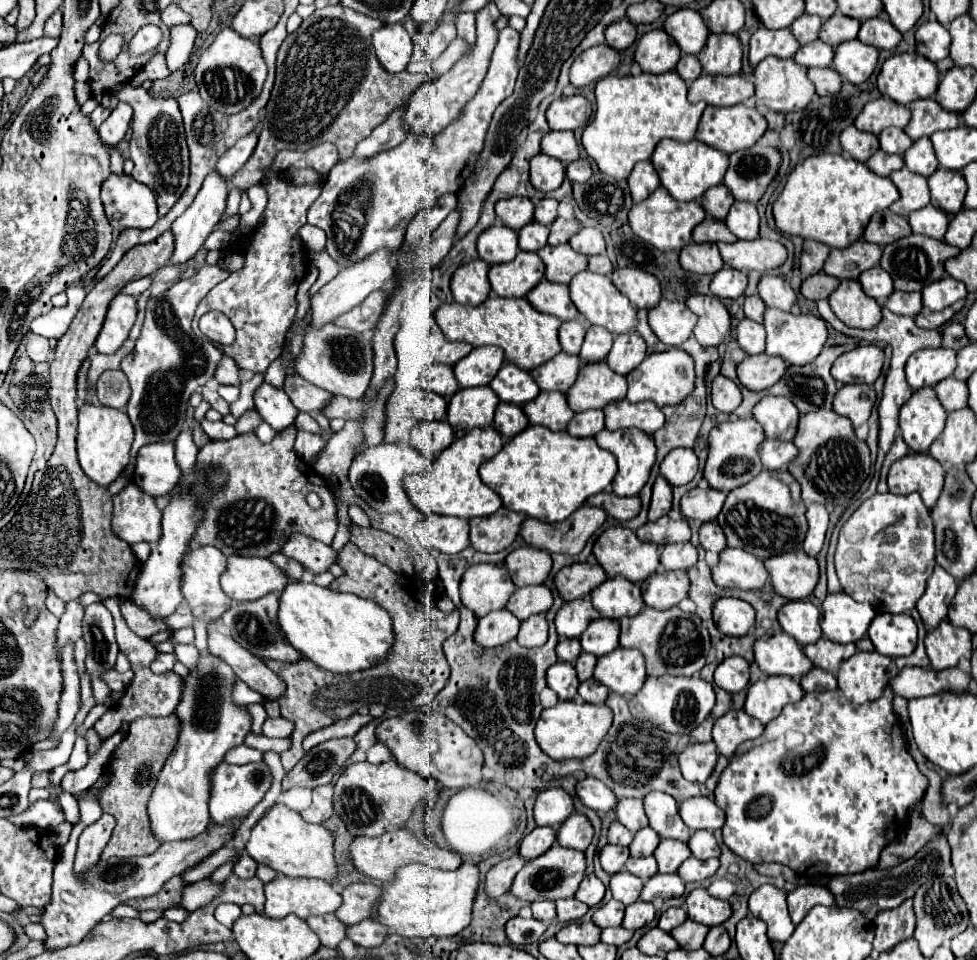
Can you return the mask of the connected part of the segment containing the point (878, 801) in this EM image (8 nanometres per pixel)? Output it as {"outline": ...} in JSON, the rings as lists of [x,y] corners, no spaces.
{"outline":[[[891,688],[869,706],[853,706],[839,690],[809,692],[801,702],[787,704],[757,740],[741,744],[715,788],[715,804],[727,816],[723,840],[731,852],[751,864],[777,862],[799,874],[837,876],[875,868],[881,848],[905,834],[909,812],[929,786],[907,752],[891,702]]]}

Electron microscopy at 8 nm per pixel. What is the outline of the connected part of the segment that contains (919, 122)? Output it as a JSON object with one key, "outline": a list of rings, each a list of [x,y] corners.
{"outline":[[[915,100],[911,102],[911,122],[905,126],[905,132],[911,140],[931,136],[939,130],[951,130],[959,126],[959,116],[955,112],[945,112],[935,100]]]}

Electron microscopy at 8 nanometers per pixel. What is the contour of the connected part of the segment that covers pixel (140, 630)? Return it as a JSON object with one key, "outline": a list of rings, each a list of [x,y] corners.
{"outline":[[[123,602],[121,604],[121,614],[127,622],[127,626],[141,638],[151,638],[153,634],[167,630],[167,626],[163,624],[163,620],[149,616],[147,612],[143,612],[141,608],[137,608],[133,602]]]}

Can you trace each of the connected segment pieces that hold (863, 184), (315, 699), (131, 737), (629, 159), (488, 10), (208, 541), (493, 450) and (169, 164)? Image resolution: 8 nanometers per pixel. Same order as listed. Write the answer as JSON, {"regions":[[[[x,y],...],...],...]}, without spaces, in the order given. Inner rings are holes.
{"regions":[[[[819,154],[799,162],[773,204],[777,228],[791,236],[817,240],[829,248],[847,248],[857,242],[871,216],[889,208],[899,198],[899,190],[889,178],[873,174],[865,164],[839,154]]],[[[345,544],[339,554],[339,564],[345,570],[345,576],[335,578],[331,582],[331,588],[335,592],[349,592],[357,594],[361,598],[369,598],[377,602],[381,608],[385,608],[395,626],[395,644],[391,648],[389,658],[373,666],[365,672],[355,674],[331,674],[327,670],[321,670],[311,660],[301,658],[299,662],[285,664],[271,660],[267,666],[279,674],[279,678],[287,684],[285,696],[279,700],[281,704],[281,716],[295,722],[295,732],[291,736],[293,746],[289,752],[281,754],[281,764],[289,772],[301,758],[303,758],[303,738],[315,730],[321,730],[325,726],[335,724],[341,718],[349,718],[355,714],[361,706],[369,704],[385,704],[391,708],[405,708],[415,710],[421,706],[429,706],[431,700],[439,694],[439,690],[447,684],[449,678],[449,664],[443,654],[443,642],[451,634],[457,632],[459,624],[459,610],[453,612],[441,612],[437,606],[435,596],[421,589],[422,581],[416,576],[415,582],[404,585],[401,576],[395,574],[391,568],[375,560],[373,556],[363,554],[355,548],[355,544]]],[[[175,714],[165,716],[165,718],[147,716],[147,718],[137,718],[135,722],[131,722],[127,738],[119,744],[119,748],[115,750],[111,758],[111,764],[109,764],[111,780],[99,794],[103,812],[109,812],[117,820],[111,840],[101,854],[102,860],[108,860],[111,856],[117,856],[117,858],[149,856],[159,848],[161,842],[157,840],[157,836],[153,836],[153,830],[149,826],[147,802],[157,784],[161,766],[165,764],[169,752],[173,750],[177,742],[177,736],[179,736],[179,720]]],[[[675,72],[667,74],[639,74],[639,76],[607,76],[595,88],[597,110],[593,122],[585,128],[581,144],[597,162],[599,170],[615,180],[629,176],[637,162],[649,160],[655,146],[663,138],[677,142],[691,142],[705,102],[687,102],[687,84]]],[[[489,2],[483,10],[479,10],[477,12],[477,44],[473,46],[473,52],[469,56],[461,58],[449,72],[439,76],[435,82],[421,86],[409,98],[409,104],[407,104],[405,116],[403,116],[407,134],[423,134],[423,136],[433,138],[433,136],[437,136],[437,132],[443,132],[453,120],[457,120],[463,114],[465,104],[477,94],[477,88],[481,86],[481,80],[485,78],[485,72],[489,68],[489,56],[495,48],[497,32],[499,32],[495,28],[495,22],[499,16],[501,14],[499,14],[495,2]]],[[[287,428],[267,444],[263,444],[255,432],[245,432],[231,440],[209,440],[199,450],[197,464],[225,468],[229,480],[227,486],[209,500],[205,520],[199,524],[197,534],[191,540],[191,548],[215,546],[225,556],[269,558],[279,552],[285,540],[295,532],[311,536],[323,544],[333,542],[337,532],[337,516],[331,486],[295,454],[295,432],[295,428]],[[311,490],[323,500],[321,510],[313,510],[305,502],[305,494]]],[[[493,426],[471,430],[463,438],[455,440],[445,452],[441,452],[427,472],[405,478],[405,490],[411,502],[423,514],[441,514],[441,516],[457,516],[457,518],[489,516],[497,512],[503,506],[501,498],[481,482],[477,470],[483,462],[491,460],[501,448],[503,448],[501,434]]],[[[119,84],[117,88],[113,88],[113,94],[133,106],[133,136],[129,152],[135,168],[131,176],[153,190],[159,216],[165,216],[189,184],[189,150],[185,142],[179,104],[175,98],[153,98],[145,88],[135,90],[129,84]]]]}

